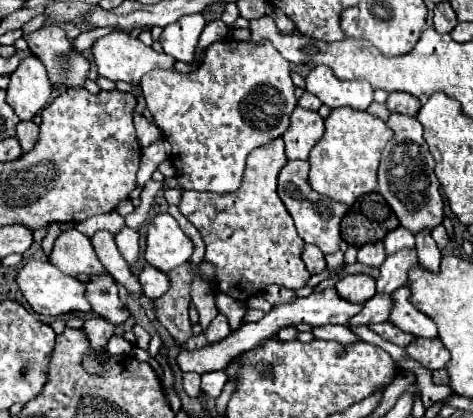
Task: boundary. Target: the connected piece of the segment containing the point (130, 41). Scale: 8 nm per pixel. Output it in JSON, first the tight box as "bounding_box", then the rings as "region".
{"bounding_box":[92,31,174,83],"region":[[[114,31],[106,37],[100,37],[94,47],[92,47],[92,53],[94,53],[94,61],[98,65],[98,73],[110,81],[126,81],[126,83],[140,83],[142,75],[152,71],[152,69],[172,69],[174,65],[174,59],[166,53],[158,53],[154,51],[152,47],[144,45],[140,39],[128,35],[128,33],[122,33],[122,31]]]}

